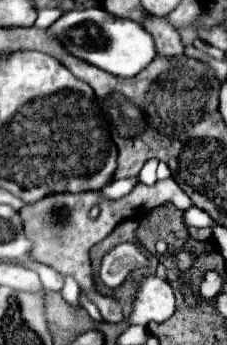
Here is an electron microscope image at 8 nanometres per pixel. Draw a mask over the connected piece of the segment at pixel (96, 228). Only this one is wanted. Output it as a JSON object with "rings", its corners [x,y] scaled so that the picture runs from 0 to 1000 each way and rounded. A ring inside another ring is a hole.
{"rings":[[[740,513],[722,525],[687,525],[661,542],[634,530],[608,530],[581,548],[581,559],[564,559],[555,571],[537,571],[520,583],[467,577],[441,554],[379,554],[379,559],[238,559],[238,565],[203,565],[203,571],[167,577],[159,588],[115,588],[79,617],[88,617],[97,652],[106,652],[106,681],[141,699],[141,728],[123,733],[123,745],[229,774],[238,786],[256,786],[282,803],[291,797],[326,803],[344,814],[352,838],[388,855],[388,867],[441,896],[458,930],[529,936],[546,925],[546,913],[520,875],[489,861],[432,855],[414,838],[388,733],[396,733],[405,710],[423,710],[441,693],[476,687],[529,641],[590,635],[599,617],[643,617],[643,612],[661,612],[661,600],[696,600],[731,583],[767,588],[775,606],[819,606],[846,594],[828,565],[784,542],[784,530],[758,513]],[[405,600],[441,606],[432,629],[414,629],[414,635],[396,629]]]}

